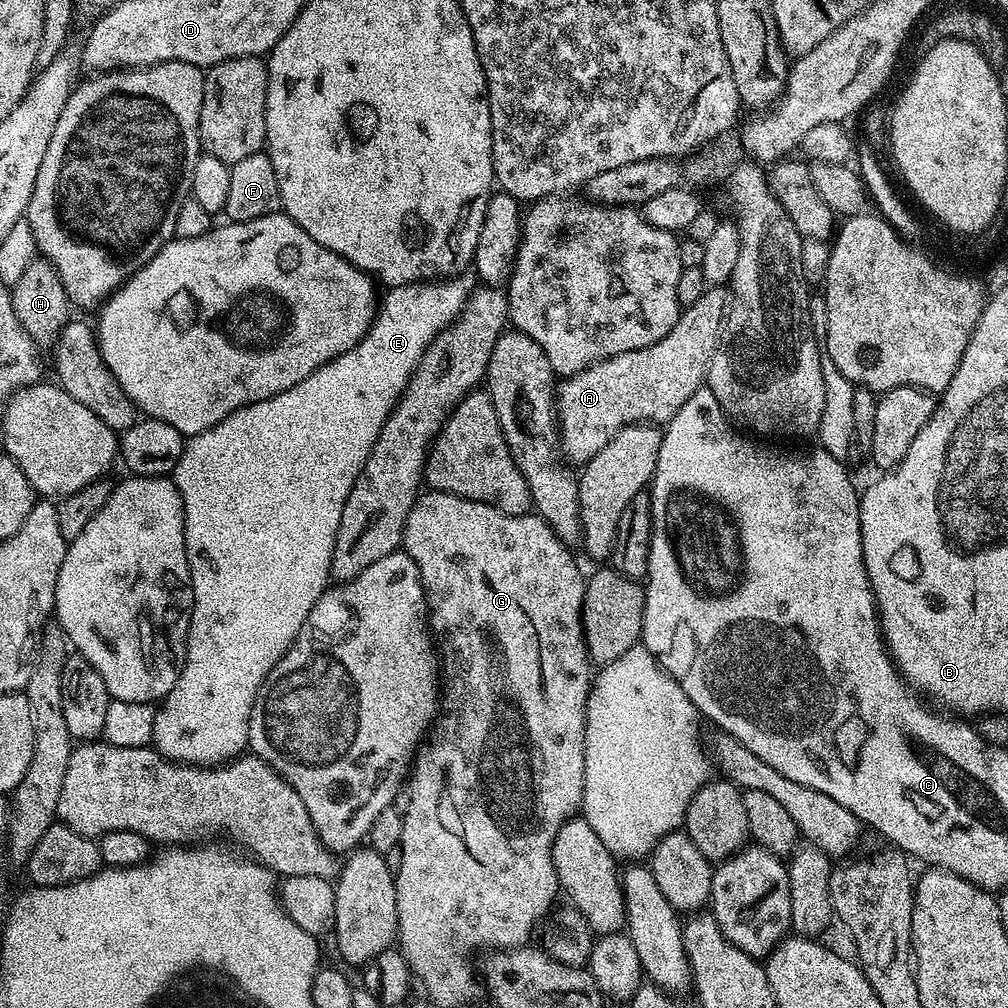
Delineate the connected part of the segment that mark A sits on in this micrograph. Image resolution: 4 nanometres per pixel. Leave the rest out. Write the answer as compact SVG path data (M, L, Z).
M720 286L709 287L702 294L702 298L698 298L698 302L687 305L681 311L678 322L674 322L666 338L642 350L630 350L626 354L600 360L578 374L561 379L558 384L558 436L562 441L563 459L573 460L568 462L583 466L590 458L594 458L594 454L598 454L598 450L602 450L602 446L606 446L606 442L610 442L610 438L614 438L614 434L618 434L629 424L667 425L668 421L674 418L674 414L678 414L678 410L686 406L690 394L705 387L708 367L712 355L716 352L716 345L720 343L725 319L725 289Z

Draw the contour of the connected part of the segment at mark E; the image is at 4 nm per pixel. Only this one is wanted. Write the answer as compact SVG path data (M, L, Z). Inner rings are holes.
M457 274L435 282L404 284L401 288L391 289L387 293L388 301L385 304L383 301L368 333L354 347L346 350L346 354L326 362L321 368L314 370L314 374L302 378L298 386L290 386L290 390L282 394L274 394L274 398L266 398L262 402L254 402L250 406L231 412L226 418L222 418L222 422L218 422L218 426L191 437L185 443L182 458L178 458L178 466L170 474L170 479L179 490L184 503L184 545L194 590L194 606L188 627L186 658L178 674L178 682L174 690L170 690L170 694L159 701L153 718L151 743L164 759L177 764L220 766L229 760L235 760L248 748L250 714L260 689L260 683L268 677L273 666L284 657L286 650L294 642L298 630L302 630L304 620L310 614L310 610L314 610L314 602L318 602L325 588L329 587L334 538L338 534L338 522L342 522L342 506L346 502L348 492L354 486L382 426L387 422L392 409L396 407L401 392L408 385L412 371L420 364L420 359L424 357L424 352L430 346L430 342L443 328L453 324L460 311L464 309L468 294L474 288L473 277L469 276Z

